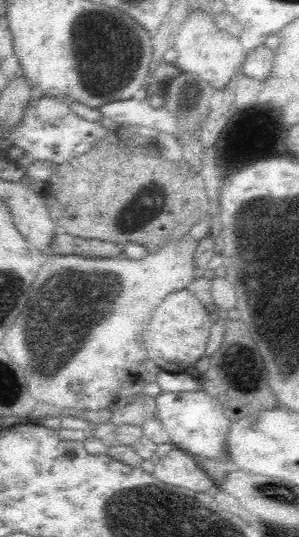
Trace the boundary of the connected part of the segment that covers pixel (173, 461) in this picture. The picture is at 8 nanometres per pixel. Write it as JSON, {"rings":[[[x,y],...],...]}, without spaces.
{"rings":[[[176,448],[155,464],[153,475],[166,484],[204,493],[214,486],[214,482],[204,474],[204,468],[200,470],[196,466],[198,462],[203,464],[198,458],[192,458],[192,455]]]}

